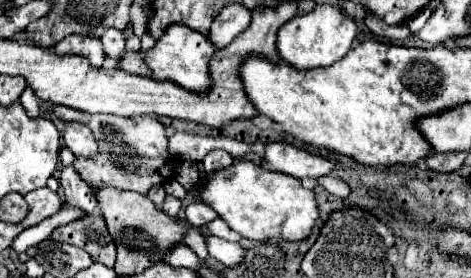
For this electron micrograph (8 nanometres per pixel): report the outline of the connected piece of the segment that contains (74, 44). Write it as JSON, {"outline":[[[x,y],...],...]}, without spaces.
{"outline":[[[73,34],[65,40],[61,40],[55,46],[57,54],[77,54],[77,56],[85,56],[91,60],[93,66],[101,68],[105,54],[103,54],[103,46],[99,38],[91,38],[91,36],[81,36],[81,34]]]}

